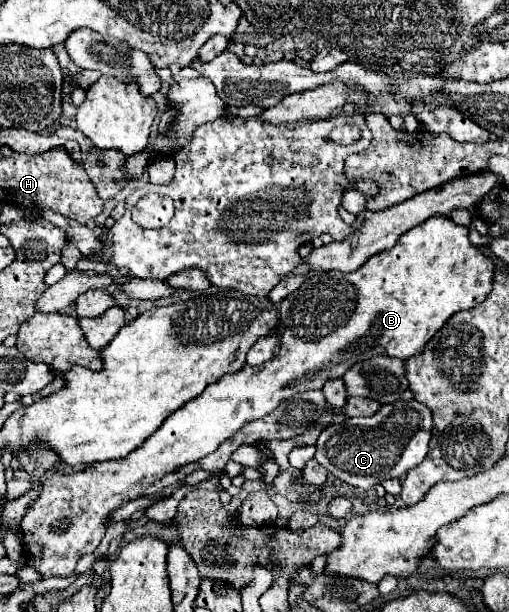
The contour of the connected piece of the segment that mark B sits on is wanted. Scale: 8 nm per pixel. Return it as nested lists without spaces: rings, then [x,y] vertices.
[[[432,217],[432,221],[424,221],[424,225],[408,229],[400,235],[392,249],[370,257],[358,271],[314,271],[300,289],[290,293],[280,303],[278,313],[282,321],[282,345],[276,357],[260,367],[246,365],[234,375],[224,375],[220,381],[216,381],[216,385],[208,385],[208,389],[204,389],[196,401],[190,401],[172,413],[172,417],[168,417],[168,421],[164,421],[164,425],[126,459],[94,463],[80,473],[54,473],[50,479],[46,479],[40,499],[36,505],[32,505],[22,521],[22,545],[30,553],[30,565],[36,567],[44,579],[72,575],[78,559],[86,553],[94,553],[100,545],[106,533],[104,517],[108,517],[112,509],[120,507],[124,501],[136,499],[148,485],[162,479],[166,473],[172,473],[186,463],[200,461],[208,453],[216,451],[220,443],[232,437],[232,433],[242,429],[248,421],[256,421],[272,413],[280,401],[302,391],[322,389],[328,379],[342,377],[352,365],[368,361],[374,355],[398,357],[402,361],[420,355],[424,345],[454,313],[472,309],[488,297],[492,291],[492,277],[492,259],[470,243],[466,227],[456,225],[452,219],[444,221],[444,217]]]

